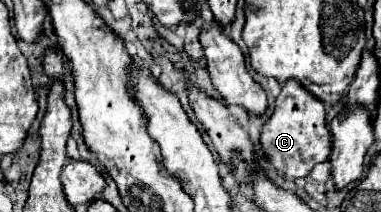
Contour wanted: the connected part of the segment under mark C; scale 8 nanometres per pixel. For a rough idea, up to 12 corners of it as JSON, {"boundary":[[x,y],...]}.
{"boundary":[[286,81],[262,129],[270,165],[288,181],[330,157],[320,103]]}

